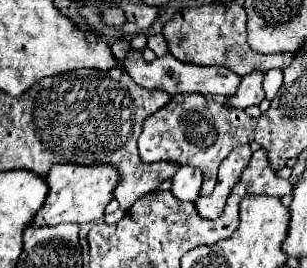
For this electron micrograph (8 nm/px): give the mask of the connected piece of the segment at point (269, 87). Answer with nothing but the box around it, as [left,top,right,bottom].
[263,69,283,99]

